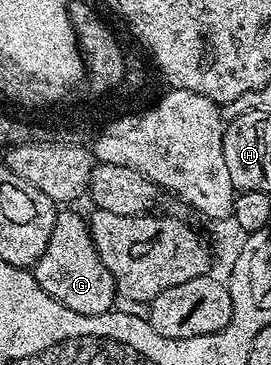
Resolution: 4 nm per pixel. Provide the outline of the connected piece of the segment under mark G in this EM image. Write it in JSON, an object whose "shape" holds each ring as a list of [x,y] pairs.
{"shape":[[[73,209],[58,210],[51,241],[47,241],[43,257],[39,257],[31,270],[43,293],[55,297],[55,301],[67,305],[67,309],[75,309],[75,313],[84,315],[102,315],[113,310],[117,286],[93,245],[86,216],[69,210]]]}

